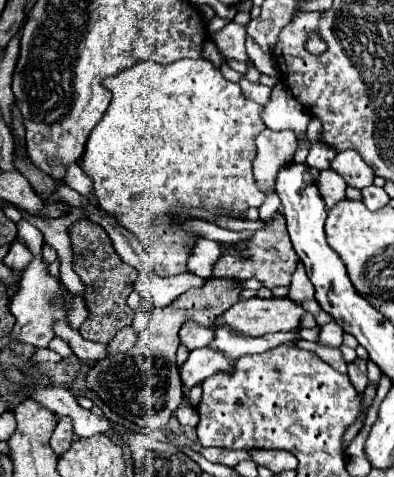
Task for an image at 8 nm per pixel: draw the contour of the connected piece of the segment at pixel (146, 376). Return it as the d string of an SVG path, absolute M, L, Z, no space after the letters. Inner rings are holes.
M210 278L198 289L182 294L176 302L166 308L154 308L152 320L148 328L142 332L138 342L126 354L114 354L96 362L92 370L86 374L86 384L98 398L122 418L146 426L146 428L164 428L172 416L172 412L182 404L184 390L176 366L176 346L178 346L178 330L184 320L192 318L198 324L210 326L216 318L239 301L242 291L242 280L228 278ZM210 300L210 304L206 304ZM228 304L228 306L226 306Z

